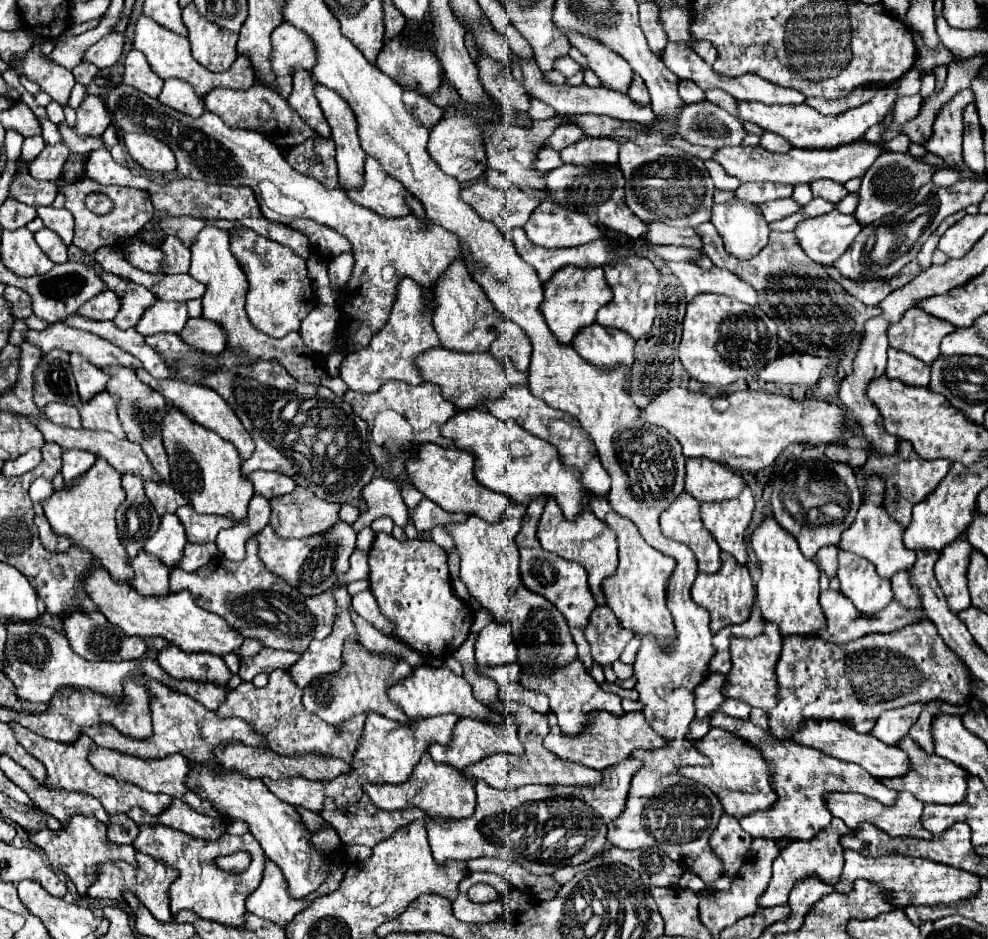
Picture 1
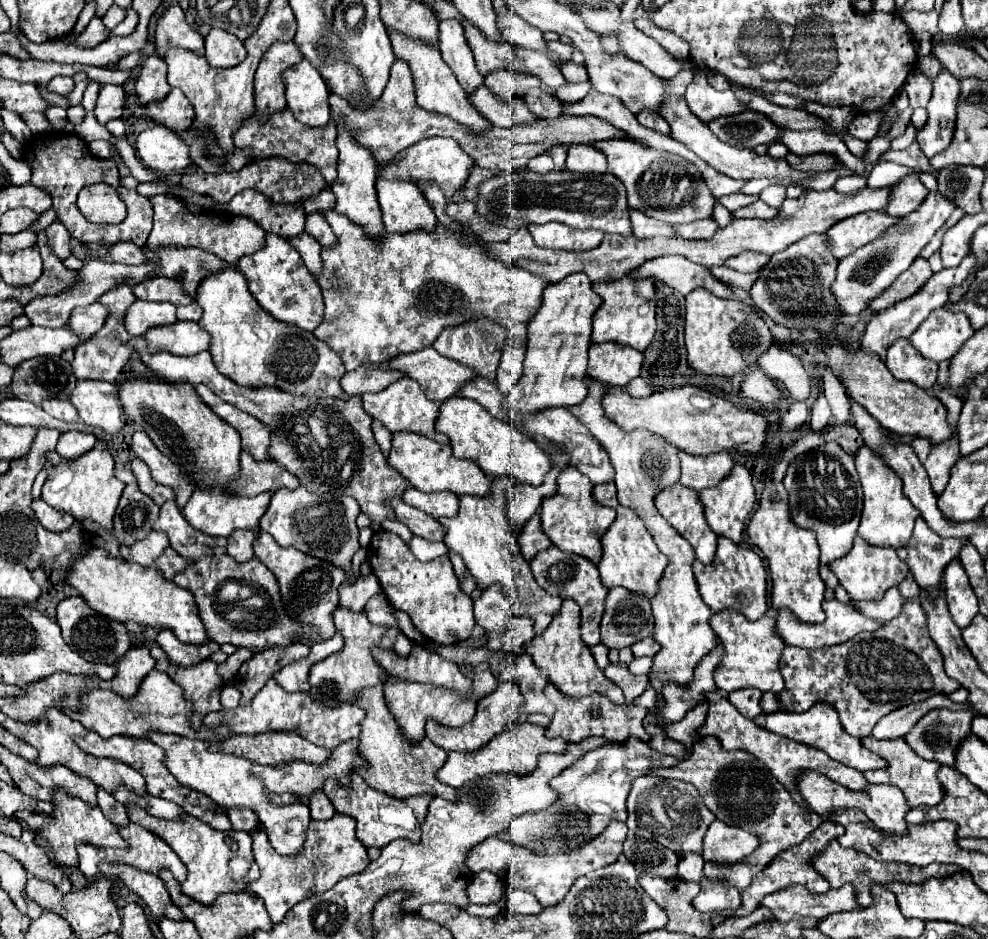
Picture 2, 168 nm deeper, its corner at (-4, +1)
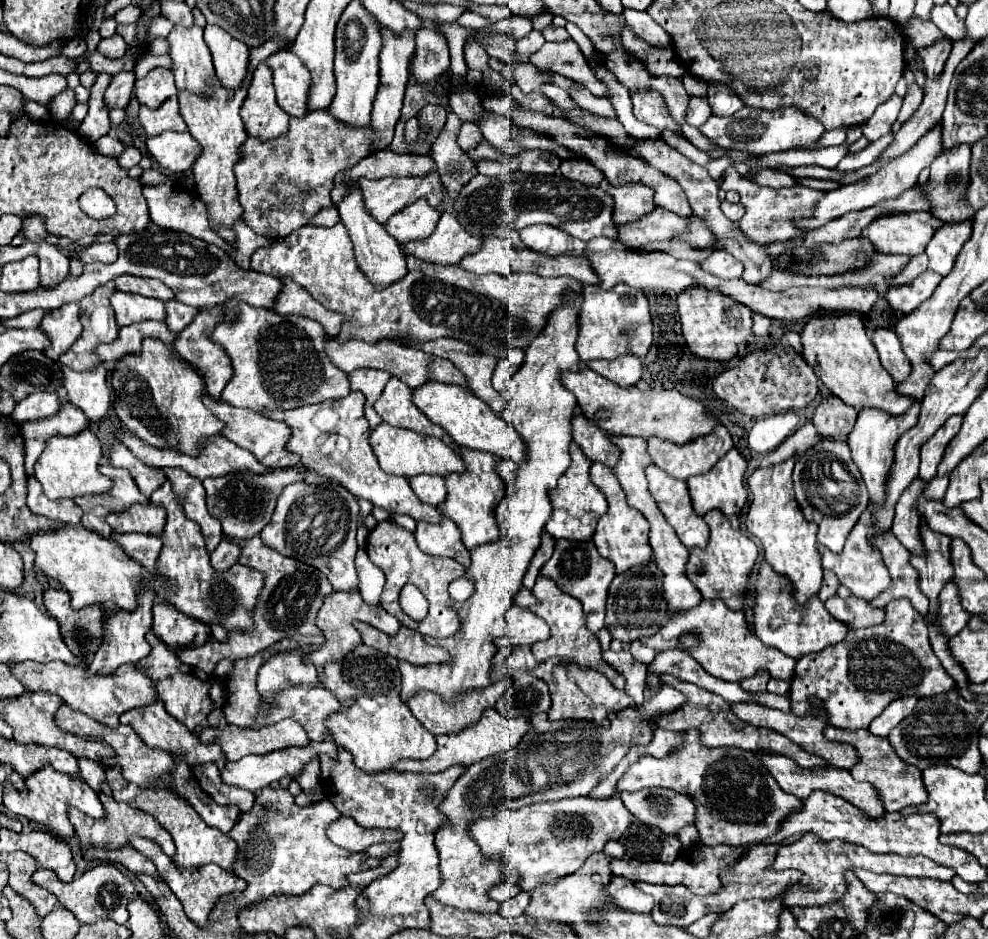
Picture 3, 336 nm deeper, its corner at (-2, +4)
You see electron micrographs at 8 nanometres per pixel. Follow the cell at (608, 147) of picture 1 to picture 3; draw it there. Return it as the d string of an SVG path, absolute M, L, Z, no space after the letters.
M582 157L564 159L560 165L560 171L564 177L582 181L586 185L600 185L604 179L604 173L600 169L596 169L588 159L582 159Z

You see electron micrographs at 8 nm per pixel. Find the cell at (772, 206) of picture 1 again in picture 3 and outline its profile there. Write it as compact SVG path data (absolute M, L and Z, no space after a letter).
M722 201L722 211L724 211L726 217L732 219L732 221L740 221L742 215L744 215L744 209L742 209L740 203L738 203L738 205L732 205L732 203L728 203L728 201Z

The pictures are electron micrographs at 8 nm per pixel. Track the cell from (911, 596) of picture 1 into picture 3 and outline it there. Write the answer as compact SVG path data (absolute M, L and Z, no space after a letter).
M834 595L824 605L838 621L846 623L850 629L874 627L886 617L884 609L878 609L878 607L870 605L870 601L854 597L854 595L848 597L848 599L842 599L842 597Z

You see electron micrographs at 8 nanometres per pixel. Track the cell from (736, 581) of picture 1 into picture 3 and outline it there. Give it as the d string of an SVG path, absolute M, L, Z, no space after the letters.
M710 511L708 515L704 515L704 521L710 527L710 541L704 549L690 549L686 575L698 587L704 599L722 599L728 609L742 611L750 585L750 571L754 569L754 563L758 559L758 547L740 529L734 529L730 521L718 511Z

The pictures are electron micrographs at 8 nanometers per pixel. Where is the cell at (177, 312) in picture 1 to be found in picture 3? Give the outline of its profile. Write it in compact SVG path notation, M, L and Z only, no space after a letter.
M118 291L118 293L114 293L110 303L116 313L116 323L120 327L130 325L130 323L138 323L138 321L146 321L146 319L164 321L164 317L166 317L166 307L158 299Z

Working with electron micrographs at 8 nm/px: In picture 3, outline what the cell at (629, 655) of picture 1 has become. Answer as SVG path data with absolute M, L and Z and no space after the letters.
M702 601L698 607L692 607L680 615L670 617L668 625L664 625L654 637L640 639L646 647L652 647L656 651L664 649L676 649L678 637L682 633L698 633L702 637L702 643L690 651L690 655L714 677L724 681L742 681L746 677L754 677L754 673L768 671L772 679L790 681L794 675L794 659L786 657L786 653L778 653L778 649L770 649L768 645L762 645L758 637L754 637L754 631L748 627L746 617L742 611L730 611L722 601Z

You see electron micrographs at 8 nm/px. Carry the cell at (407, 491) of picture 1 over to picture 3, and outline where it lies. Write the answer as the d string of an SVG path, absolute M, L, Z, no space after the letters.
M358 369L358 371L352 371L348 375L350 389L364 393L364 397L366 398L365 417L372 429L376 429L378 423L382 423L382 417L372 409L372 405L382 395L382 391L384 391L386 383L390 381L390 377L392 377L390 373L386 373L386 371L374 371L374 369Z

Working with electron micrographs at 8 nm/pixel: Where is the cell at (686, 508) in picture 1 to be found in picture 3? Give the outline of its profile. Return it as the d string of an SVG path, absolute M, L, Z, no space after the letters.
M656 465L646 469L648 491L656 499L666 521L676 529L676 535L686 547L702 547L708 541L708 525L692 509L686 481L674 479Z

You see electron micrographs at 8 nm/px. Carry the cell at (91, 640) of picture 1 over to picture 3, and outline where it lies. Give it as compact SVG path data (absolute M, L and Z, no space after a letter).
M48 589L44 605L60 623L62 639L74 655L92 657L98 651L104 641L104 611L98 605L74 611L66 589Z

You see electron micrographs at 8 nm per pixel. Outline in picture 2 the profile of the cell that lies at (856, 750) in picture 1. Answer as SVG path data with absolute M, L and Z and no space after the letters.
M816 702L810 710L800 712L800 714L784 712L784 710L778 710L778 712L772 712L772 714L760 714L760 716L754 718L754 724L758 724L760 728L768 728L770 732L776 732L780 736L788 736L790 740L798 740L800 744L808 744L812 748L818 748L818 750L826 752L832 760L836 760L836 762L840 762L844 766L850 766L854 770L866 772L866 770L886 768L886 760L882 760L874 752L866 750L860 744L858 738L852 738L850 734L844 732L834 706L824 704L824 702Z

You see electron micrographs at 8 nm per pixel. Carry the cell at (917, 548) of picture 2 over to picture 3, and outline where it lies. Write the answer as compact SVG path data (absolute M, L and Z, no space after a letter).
M914 479L910 487L900 495L896 503L894 525L892 525L894 537L898 537L898 541L910 553L916 553L916 555L926 555L926 547L922 545L922 537L920 537L920 517L916 511L916 499L922 485L924 485L922 479Z

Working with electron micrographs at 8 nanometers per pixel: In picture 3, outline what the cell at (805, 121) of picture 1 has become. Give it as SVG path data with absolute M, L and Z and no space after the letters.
M690 97L690 103L688 103L688 111L686 111L686 121L694 127L702 127L708 117L712 115L712 107L708 103L708 99L702 99L702 97Z

